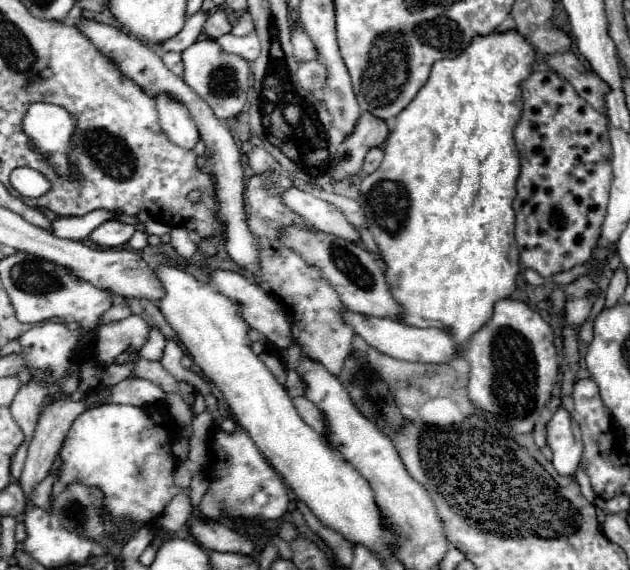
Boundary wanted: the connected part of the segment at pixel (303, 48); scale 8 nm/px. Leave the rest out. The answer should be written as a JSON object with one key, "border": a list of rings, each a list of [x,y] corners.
{"border":[[[293,24],[291,26],[291,44],[293,44],[293,54],[299,62],[307,62],[307,60],[315,60],[317,52],[313,42],[309,40],[309,36],[305,32],[301,32],[303,28]]]}

